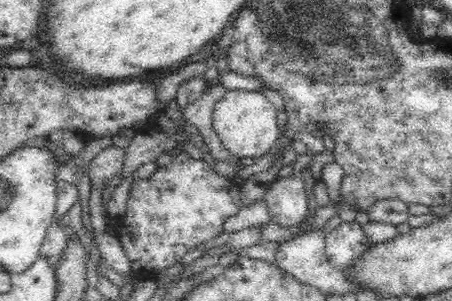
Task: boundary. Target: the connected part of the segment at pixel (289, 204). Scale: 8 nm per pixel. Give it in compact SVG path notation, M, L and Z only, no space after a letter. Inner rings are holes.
M301 172L280 177L265 192L270 220L284 227L296 227L308 212Z

